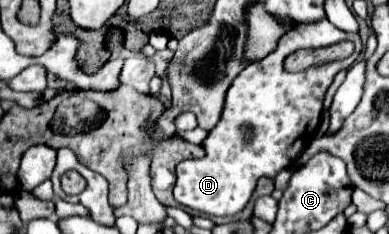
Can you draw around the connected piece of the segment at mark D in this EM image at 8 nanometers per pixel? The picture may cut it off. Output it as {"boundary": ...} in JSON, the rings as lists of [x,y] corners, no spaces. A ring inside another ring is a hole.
{"boundary":[[[327,18],[325,20],[317,20],[317,24],[297,24],[295,28],[291,28],[285,36],[281,36],[277,48],[265,56],[265,60],[257,60],[253,64],[249,64],[231,84],[231,88],[227,90],[227,98],[225,98],[225,110],[223,116],[219,120],[219,124],[209,132],[209,136],[203,142],[205,148],[205,158],[199,160],[183,160],[181,164],[177,164],[177,182],[175,182],[175,190],[173,196],[179,204],[205,212],[209,216],[235,216],[239,214],[247,202],[253,196],[253,190],[257,186],[257,180],[261,176],[269,176],[273,178],[279,170],[289,168],[293,164],[293,160],[301,154],[301,150],[307,146],[307,140],[303,138],[305,132],[309,130],[309,140],[315,136],[317,128],[319,128],[319,120],[321,120],[321,110],[323,110],[323,96],[327,92],[327,86],[339,70],[347,70],[349,66],[355,64],[355,60],[361,54],[361,38],[355,32],[345,32],[339,30],[337,26],[333,26]],[[341,40],[353,40],[355,42],[355,52],[345,58],[345,60],[335,60],[329,64],[321,64],[321,66],[311,66],[303,72],[287,72],[283,62],[285,58],[299,50],[299,48],[319,48],[319,46],[329,46]],[[243,126],[253,126],[253,138],[251,142],[243,140]]]}

